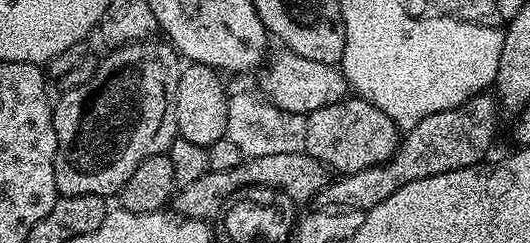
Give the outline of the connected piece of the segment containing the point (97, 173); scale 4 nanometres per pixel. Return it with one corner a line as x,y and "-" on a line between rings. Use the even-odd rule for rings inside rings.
157,38
142,39
138,42
130,42
120,47
115,47
109,53
110,56
99,62
94,76
84,85
80,85
71,91
63,91
57,96
54,108
54,128
56,129
56,185
58,186
59,196
64,195
101,195
103,197
117,196
122,187
136,173
136,165
153,155
165,155
169,152
175,139
179,138
178,126
176,125
176,85
180,81
180,56
169,42
161,41
157,43

